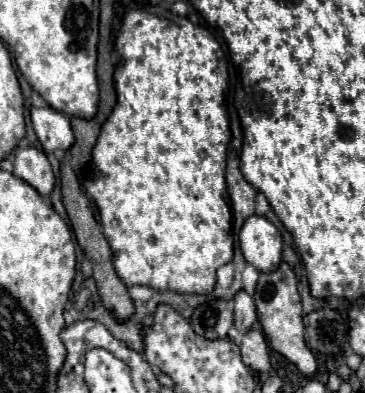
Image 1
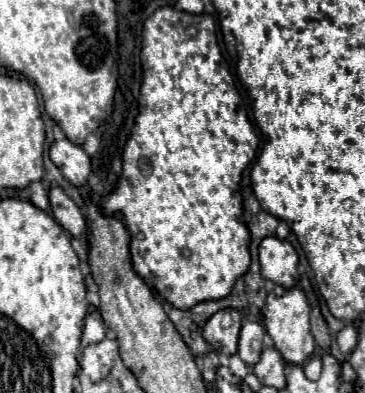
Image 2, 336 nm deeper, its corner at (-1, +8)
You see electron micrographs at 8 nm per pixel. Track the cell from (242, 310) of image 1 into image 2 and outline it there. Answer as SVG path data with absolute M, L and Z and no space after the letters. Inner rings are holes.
M249 320L243 324L237 354L247 366L257 364L257 360L261 356L261 348L263 348L263 336L265 336L265 330L261 324L249 322Z

